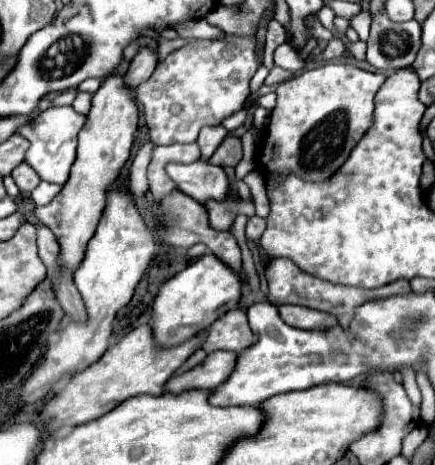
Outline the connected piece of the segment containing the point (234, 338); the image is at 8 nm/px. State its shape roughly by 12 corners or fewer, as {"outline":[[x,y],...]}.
{"outline":[[242,309],[210,325],[206,353],[242,351],[254,343]]}

